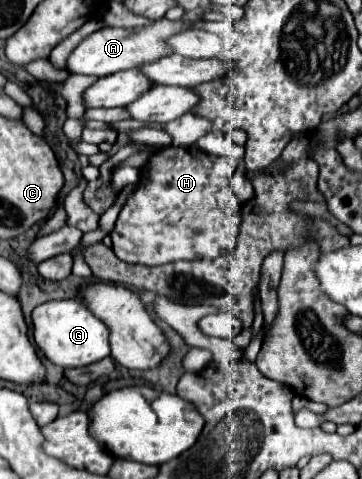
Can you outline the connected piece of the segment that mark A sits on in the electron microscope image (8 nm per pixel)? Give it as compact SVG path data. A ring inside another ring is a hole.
M161 18L149 26L143 28L101 28L93 34L89 34L81 44L69 54L67 58L67 72L69 74L87 74L87 76L107 76L119 70L129 70L133 66L139 66L143 62L155 62L169 54L169 48L165 40L173 36L175 32L181 32L187 28L183 22L171 22L167 18Z

